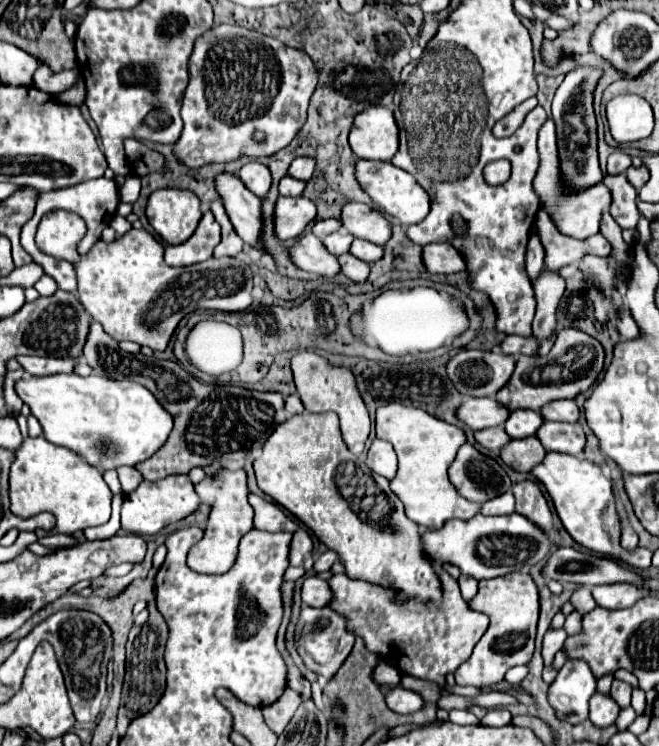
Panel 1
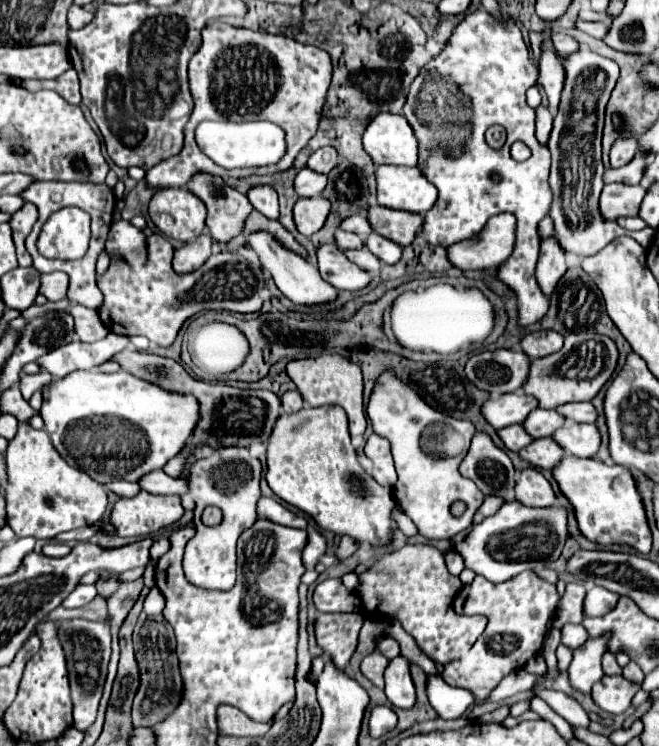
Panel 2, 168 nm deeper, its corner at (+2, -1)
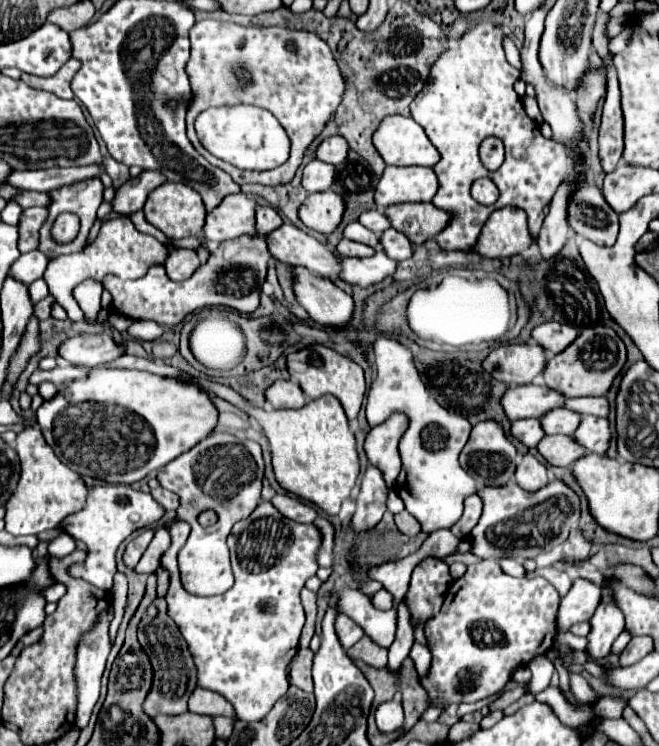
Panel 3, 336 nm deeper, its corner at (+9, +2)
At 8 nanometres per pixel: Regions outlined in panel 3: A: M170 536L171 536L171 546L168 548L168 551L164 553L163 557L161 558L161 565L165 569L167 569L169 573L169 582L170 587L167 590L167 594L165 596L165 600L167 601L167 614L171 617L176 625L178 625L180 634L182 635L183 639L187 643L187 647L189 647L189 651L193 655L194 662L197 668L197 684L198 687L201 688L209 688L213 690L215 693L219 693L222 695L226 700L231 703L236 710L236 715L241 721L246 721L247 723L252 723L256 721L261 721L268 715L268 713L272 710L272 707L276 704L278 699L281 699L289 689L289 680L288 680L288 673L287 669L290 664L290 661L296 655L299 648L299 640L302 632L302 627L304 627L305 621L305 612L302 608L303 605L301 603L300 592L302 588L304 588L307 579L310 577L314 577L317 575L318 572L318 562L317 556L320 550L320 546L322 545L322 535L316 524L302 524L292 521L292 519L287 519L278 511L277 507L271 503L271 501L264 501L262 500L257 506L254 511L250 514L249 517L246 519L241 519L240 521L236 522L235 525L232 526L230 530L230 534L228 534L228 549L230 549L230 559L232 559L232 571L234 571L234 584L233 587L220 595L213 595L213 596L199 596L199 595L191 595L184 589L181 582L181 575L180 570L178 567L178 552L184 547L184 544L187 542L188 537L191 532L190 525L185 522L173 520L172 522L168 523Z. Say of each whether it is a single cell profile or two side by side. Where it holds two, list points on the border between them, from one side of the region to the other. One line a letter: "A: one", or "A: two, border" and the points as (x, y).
A: one

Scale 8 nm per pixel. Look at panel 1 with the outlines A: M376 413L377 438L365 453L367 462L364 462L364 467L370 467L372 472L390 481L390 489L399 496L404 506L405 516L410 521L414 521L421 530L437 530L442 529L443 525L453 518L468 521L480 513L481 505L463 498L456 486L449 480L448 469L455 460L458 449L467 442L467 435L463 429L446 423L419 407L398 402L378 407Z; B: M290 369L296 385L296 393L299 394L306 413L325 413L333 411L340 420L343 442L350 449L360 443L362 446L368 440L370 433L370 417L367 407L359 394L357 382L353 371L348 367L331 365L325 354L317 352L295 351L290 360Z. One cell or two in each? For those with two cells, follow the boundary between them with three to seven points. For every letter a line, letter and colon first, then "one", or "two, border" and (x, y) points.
A: two, border (377, 438), (386, 440), (393, 447), (397, 459), (397, 470), (390, 481)
B: one

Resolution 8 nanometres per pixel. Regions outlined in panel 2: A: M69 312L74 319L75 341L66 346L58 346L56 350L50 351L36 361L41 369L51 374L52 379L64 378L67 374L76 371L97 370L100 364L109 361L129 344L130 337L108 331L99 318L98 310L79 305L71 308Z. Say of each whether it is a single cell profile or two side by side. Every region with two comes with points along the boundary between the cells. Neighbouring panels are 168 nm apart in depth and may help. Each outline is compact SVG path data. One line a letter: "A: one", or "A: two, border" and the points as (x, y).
A: two, border (108, 331), (104, 337), (92, 342), (76, 339)

